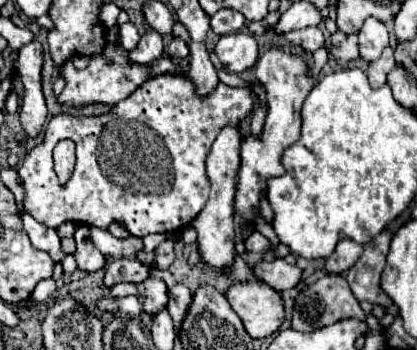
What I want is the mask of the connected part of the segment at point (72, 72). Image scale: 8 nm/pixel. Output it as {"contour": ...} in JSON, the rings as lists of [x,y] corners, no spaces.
{"contour":[[[108,30],[108,46],[104,48],[104,52],[100,56],[92,56],[90,64],[84,70],[76,70],[72,66],[72,60],[68,60],[60,74],[66,78],[66,88],[62,90],[62,94],[58,96],[58,102],[62,106],[74,106],[74,108],[82,108],[88,104],[118,104],[120,100],[128,98],[136,88],[140,88],[148,78],[152,78],[154,74],[142,66],[136,64],[128,58],[128,52],[122,48],[122,44],[114,44],[118,42],[118,36],[114,30]]]}

